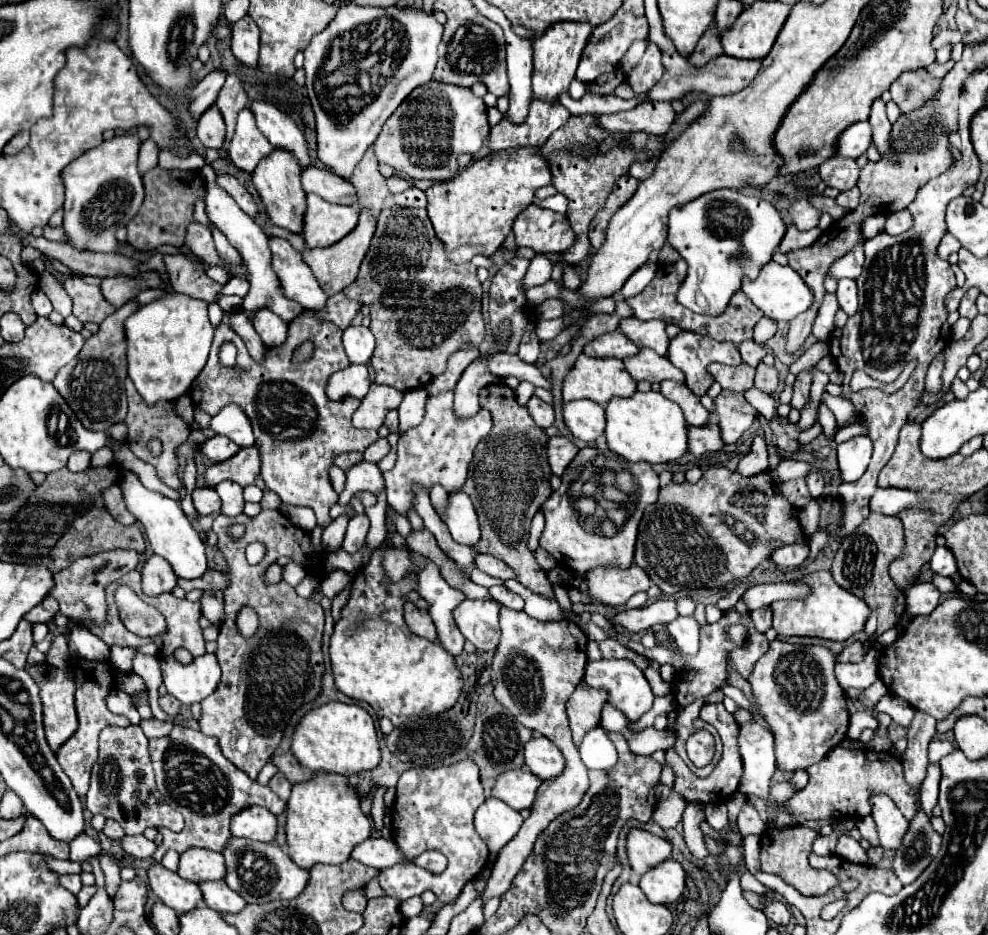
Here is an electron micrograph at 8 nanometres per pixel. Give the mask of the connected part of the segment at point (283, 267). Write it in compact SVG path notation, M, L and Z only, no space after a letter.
M270 237L270 249L272 249L272 267L280 279L284 295L288 299L298 301L304 309L320 311L326 305L328 295L314 279L302 255L296 249L292 249L292 245L286 239L280 237Z

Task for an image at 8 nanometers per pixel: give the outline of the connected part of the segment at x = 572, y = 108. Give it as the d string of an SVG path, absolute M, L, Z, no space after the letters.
M590 92L585 94L585 100L574 100L568 93L560 97L560 103L572 113L572 115L582 115L582 113L592 113L592 115L612 114L622 109L632 109L640 105L640 95L634 99L620 99L616 95L596 95Z

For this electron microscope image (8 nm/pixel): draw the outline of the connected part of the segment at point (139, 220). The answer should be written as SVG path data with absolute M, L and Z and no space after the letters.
M150 169L144 173L144 189L146 197L138 211L138 215L126 225L128 229L128 243L136 249L156 249L164 243L182 247L186 227L192 223L194 203L196 199L206 197L206 185L198 171L164 171L164 169Z

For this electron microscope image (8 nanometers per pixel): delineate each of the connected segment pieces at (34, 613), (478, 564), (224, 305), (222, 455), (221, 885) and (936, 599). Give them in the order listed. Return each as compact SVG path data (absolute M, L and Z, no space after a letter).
M48 595L46 599L42 599L42 603L38 603L38 607L30 609L24 615L24 619L30 623L48 623L56 613L58 613L58 603Z
M476 555L474 557L474 567L484 571L484 573L488 573L490 577L498 577L502 581L516 577L514 571L504 561L500 561L500 559L492 557L492 555Z
M222 296L218 300L218 305L223 311L230 311L230 309L241 308L243 299L238 296Z
M216 435L216 437L212 437L212 439L208 439L206 443L200 443L200 453L202 455L206 455L210 461L214 461L214 463L220 463L220 461L226 461L226 459L230 459L236 451L238 451L238 445L236 443L232 443L230 439L226 439L226 437L220 437L220 435Z
M214 881L214 883L200 883L198 885L200 891L202 891L202 899L204 903L218 911L218 913L238 913L244 909L246 901L236 893L232 891L224 881Z
M914 583L904 591L906 595L906 613L916 615L930 615L934 607L940 603L940 591L932 583Z

